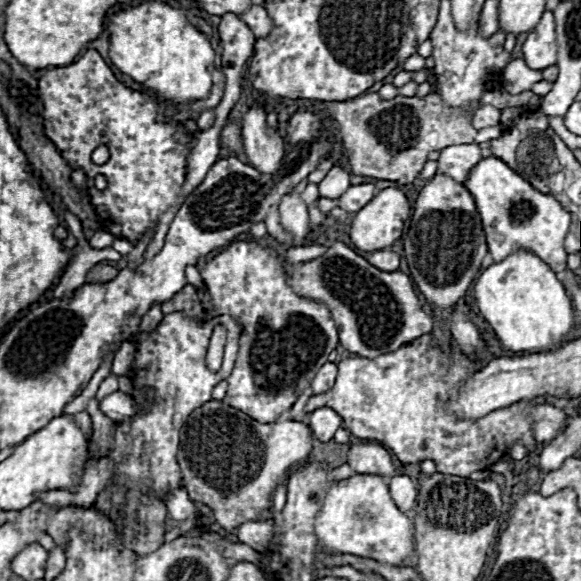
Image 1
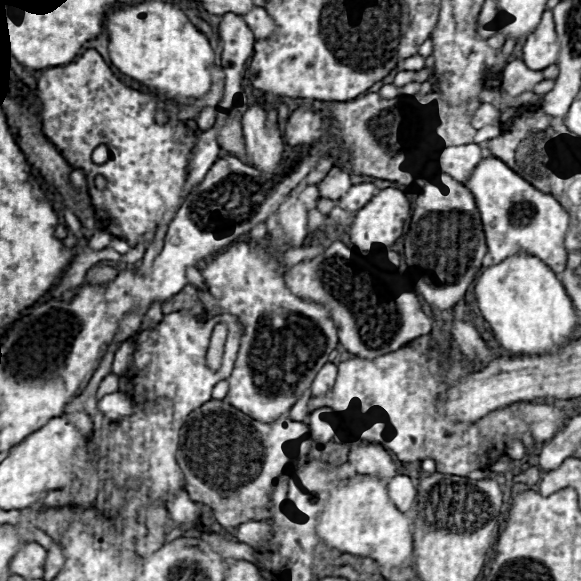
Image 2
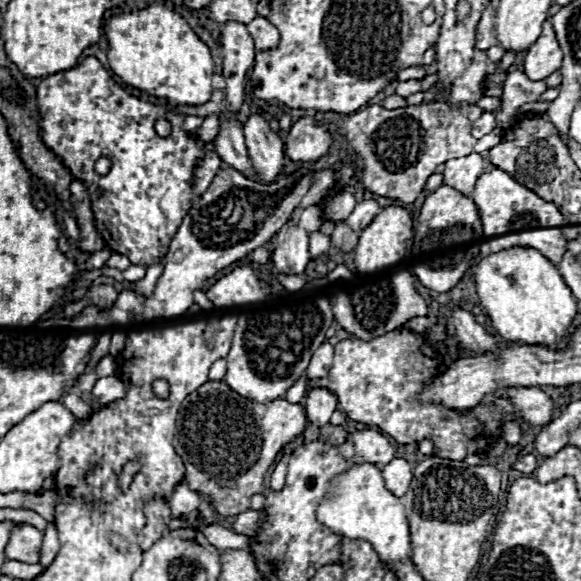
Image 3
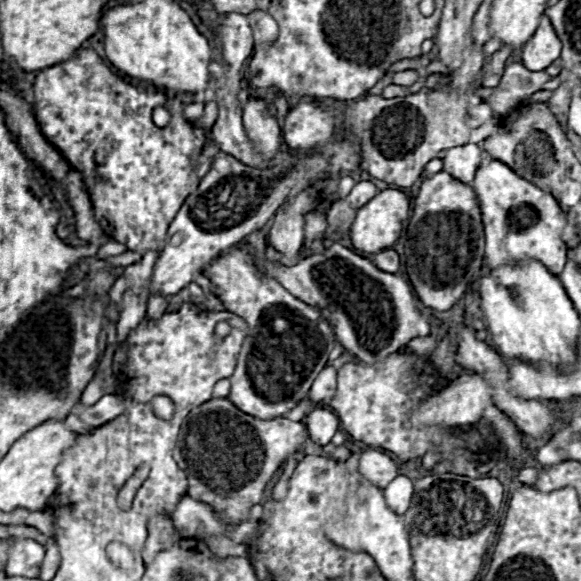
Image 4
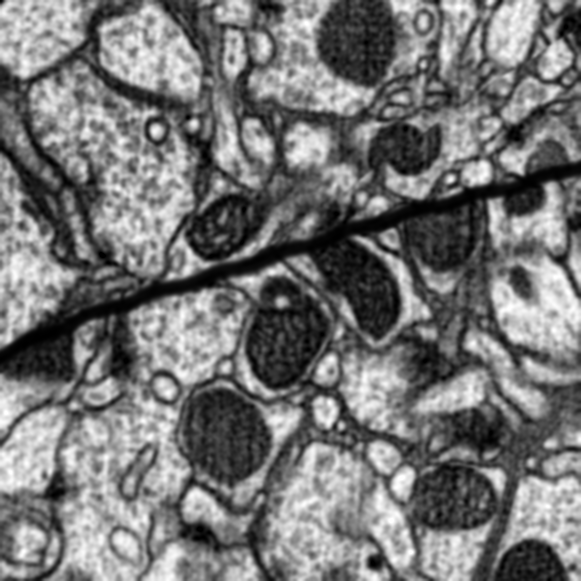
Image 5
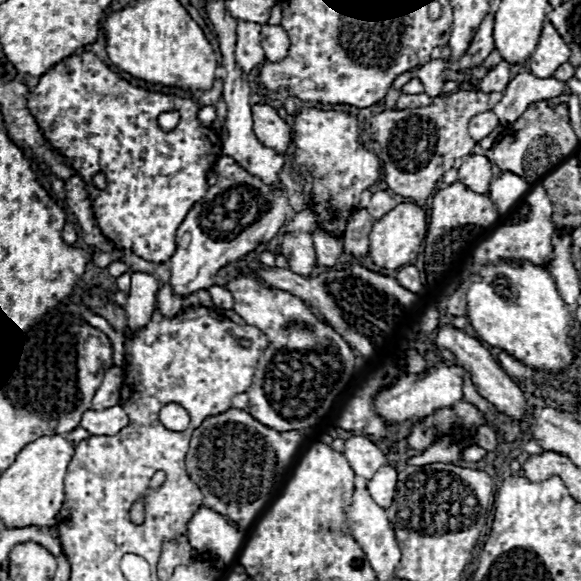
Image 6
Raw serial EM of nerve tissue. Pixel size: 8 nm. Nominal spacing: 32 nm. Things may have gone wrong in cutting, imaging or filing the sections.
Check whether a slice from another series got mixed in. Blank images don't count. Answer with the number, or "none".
none

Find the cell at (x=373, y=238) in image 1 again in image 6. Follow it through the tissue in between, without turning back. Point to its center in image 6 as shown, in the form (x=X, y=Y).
(x=397, y=238)

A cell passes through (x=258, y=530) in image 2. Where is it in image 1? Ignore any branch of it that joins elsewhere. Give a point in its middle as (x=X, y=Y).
(x=260, y=536)

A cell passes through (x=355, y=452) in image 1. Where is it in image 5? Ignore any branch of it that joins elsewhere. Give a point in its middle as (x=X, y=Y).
(x=385, y=457)

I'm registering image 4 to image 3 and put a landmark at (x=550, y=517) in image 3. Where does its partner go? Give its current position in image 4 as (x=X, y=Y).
(x=552, y=527)

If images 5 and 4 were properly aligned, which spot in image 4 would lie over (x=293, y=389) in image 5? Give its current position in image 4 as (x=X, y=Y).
(x=290, y=406)

